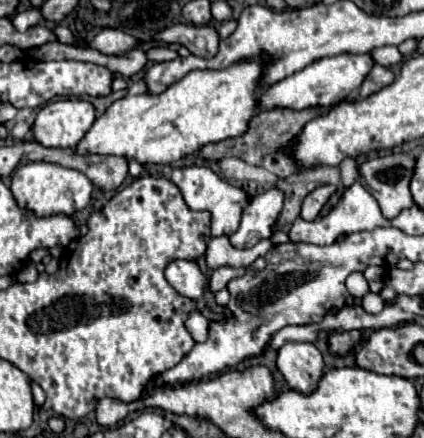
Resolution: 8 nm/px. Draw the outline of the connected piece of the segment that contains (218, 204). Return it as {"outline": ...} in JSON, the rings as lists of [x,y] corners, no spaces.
{"outline":[[[190,165],[190,167],[176,167],[172,171],[172,181],[180,187],[182,197],[186,205],[194,211],[208,209],[212,213],[212,235],[232,235],[240,225],[240,213],[248,205],[248,195],[240,187],[234,187],[226,183],[222,177],[218,177],[210,167],[206,165]]]}

